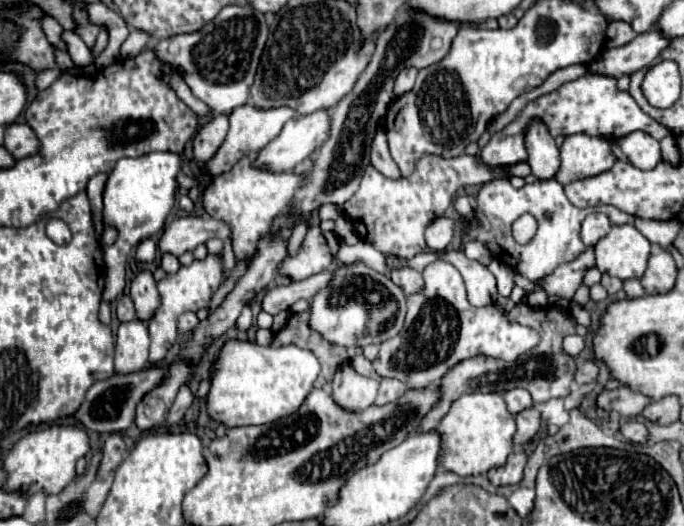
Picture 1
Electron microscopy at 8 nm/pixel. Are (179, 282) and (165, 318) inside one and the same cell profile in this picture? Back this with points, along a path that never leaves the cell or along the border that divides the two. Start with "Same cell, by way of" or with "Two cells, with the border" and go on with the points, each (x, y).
Same cell, by way of (169, 300)

